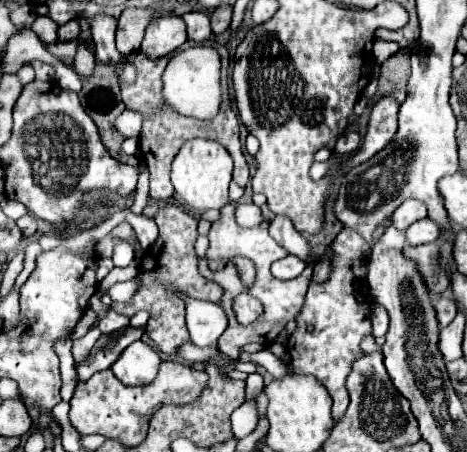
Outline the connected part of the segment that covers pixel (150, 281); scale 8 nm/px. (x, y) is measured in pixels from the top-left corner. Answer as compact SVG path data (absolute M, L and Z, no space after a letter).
M166 204L164 208L160 208L156 212L154 220L160 228L160 234L158 234L156 244L142 256L142 264L138 270L138 280L140 280L138 292L130 298L128 304L112 302L110 308L124 316L132 316L138 310L148 310L150 312L150 320L146 326L148 336L166 354L166 352L178 352L180 346L190 342L186 322L184 322L186 304L180 294L186 294L196 300L218 302L222 298L224 290L216 282L206 280L198 272L198 260L194 254L194 242L198 238L198 232L196 232L198 220L176 204Z

